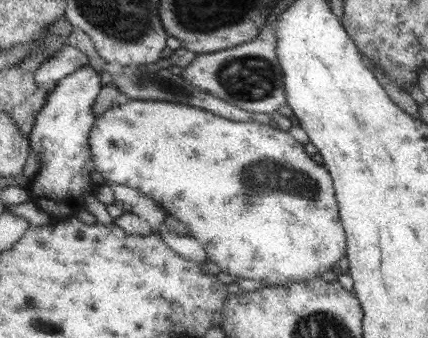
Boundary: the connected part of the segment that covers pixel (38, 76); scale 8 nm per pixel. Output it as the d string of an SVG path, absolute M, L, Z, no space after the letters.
M67 43L34 72L37 87L51 91L58 81L88 64L87 56Z

